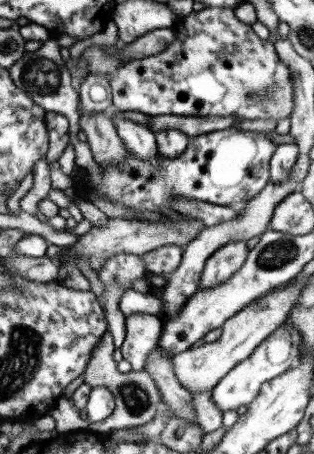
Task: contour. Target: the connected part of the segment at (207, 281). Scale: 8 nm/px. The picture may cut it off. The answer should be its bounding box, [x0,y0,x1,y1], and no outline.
[199,240,248,289]

